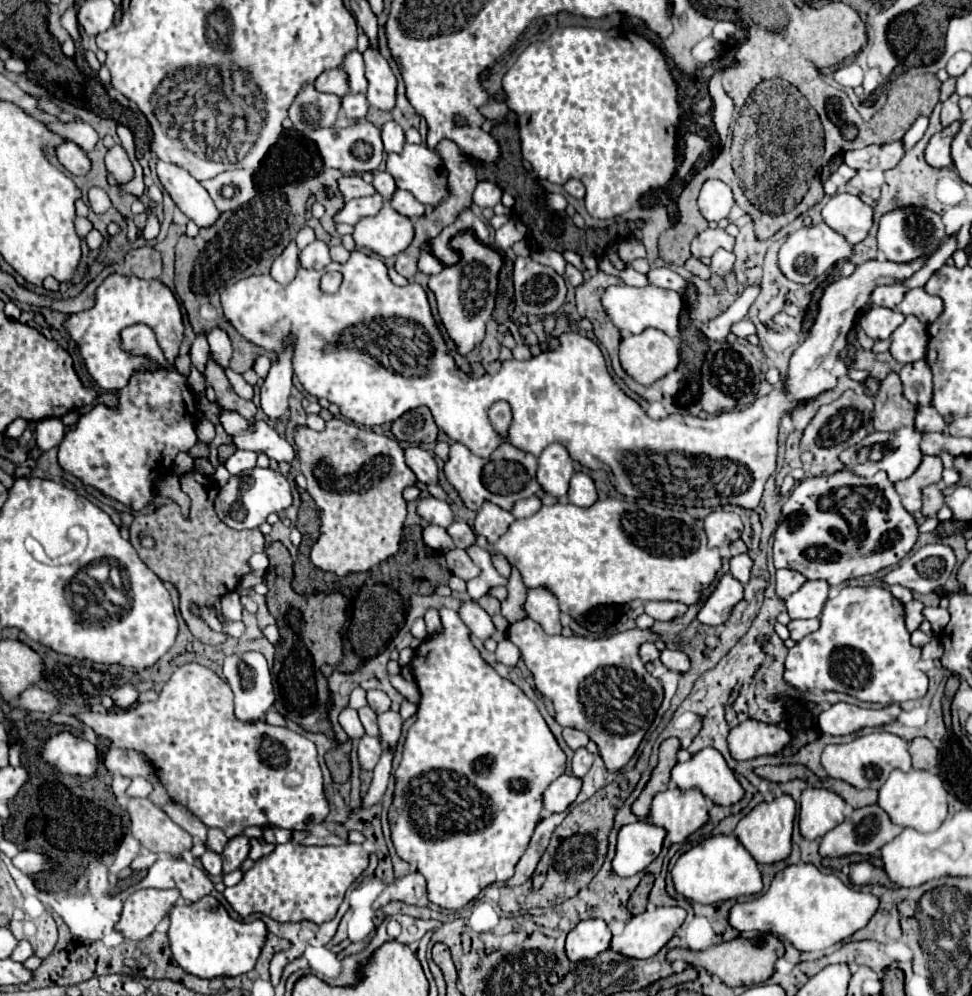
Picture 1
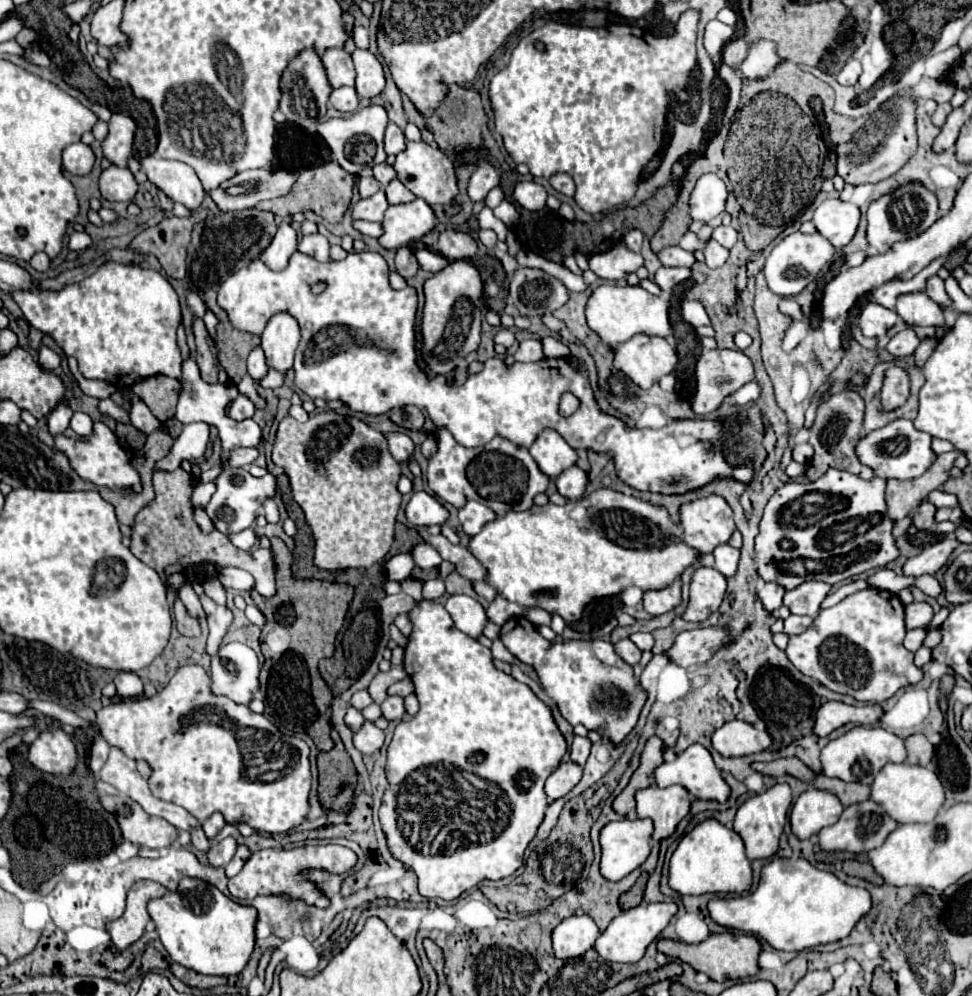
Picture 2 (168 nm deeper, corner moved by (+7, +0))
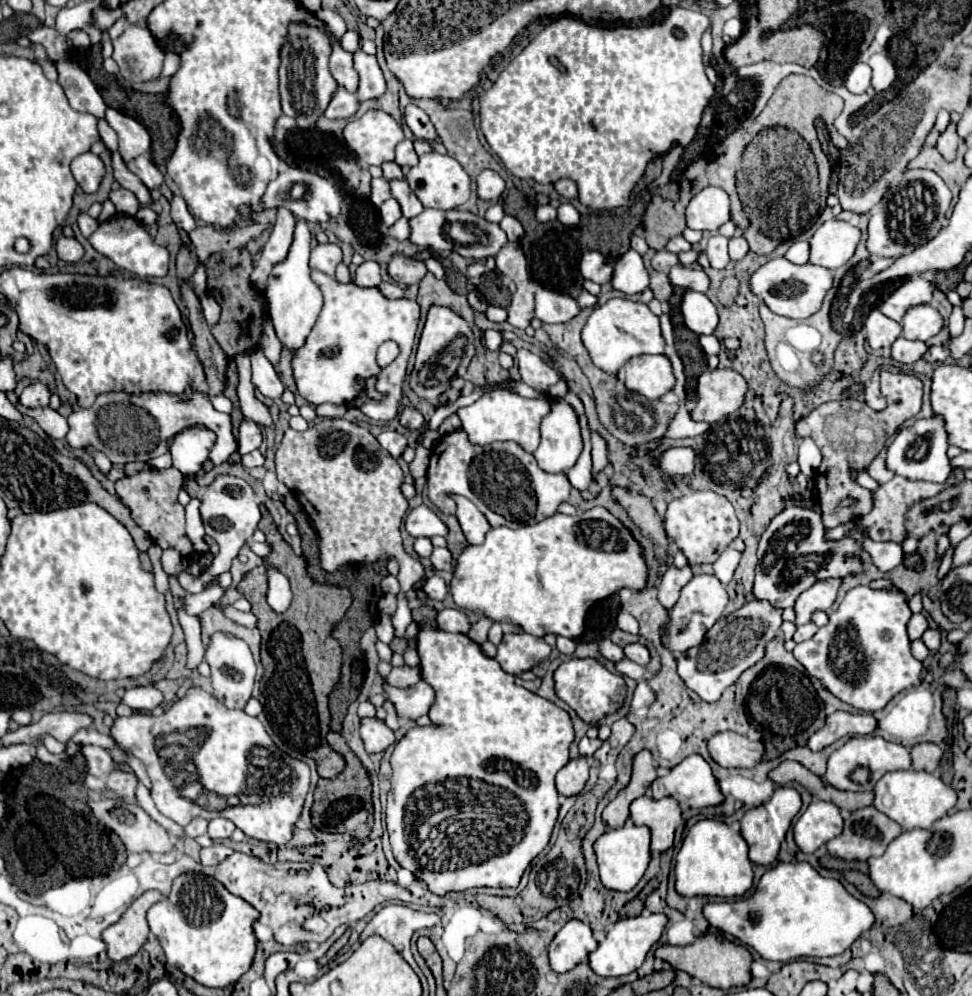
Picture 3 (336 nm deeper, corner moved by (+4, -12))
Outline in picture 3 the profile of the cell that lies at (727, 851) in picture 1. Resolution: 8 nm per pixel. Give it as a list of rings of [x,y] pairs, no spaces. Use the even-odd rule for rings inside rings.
[[[704,819],[690,827],[682,849],[676,855],[676,891],[684,897],[740,897],[752,887],[752,863],[748,859],[748,845],[740,833],[732,831],[724,821]]]

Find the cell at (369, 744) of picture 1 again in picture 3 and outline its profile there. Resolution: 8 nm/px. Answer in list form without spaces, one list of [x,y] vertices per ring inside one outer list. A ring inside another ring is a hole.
[[[378,717],[360,719],[360,737],[368,753],[382,753],[388,745],[394,743],[392,729]]]

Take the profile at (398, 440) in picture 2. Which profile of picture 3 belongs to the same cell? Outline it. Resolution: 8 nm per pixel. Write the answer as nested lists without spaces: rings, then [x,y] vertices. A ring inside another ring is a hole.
[[[384,429],[376,439],[392,457],[400,457],[402,451],[406,449],[406,437],[396,433],[394,429]]]

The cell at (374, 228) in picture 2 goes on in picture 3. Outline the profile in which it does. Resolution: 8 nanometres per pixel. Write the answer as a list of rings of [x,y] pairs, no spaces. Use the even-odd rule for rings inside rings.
[[[402,217],[402,219],[398,219],[390,229],[388,229],[388,233],[392,235],[392,237],[396,237],[396,239],[408,239],[410,237],[410,233],[412,233],[412,229],[410,229],[410,221],[406,219],[406,217]]]

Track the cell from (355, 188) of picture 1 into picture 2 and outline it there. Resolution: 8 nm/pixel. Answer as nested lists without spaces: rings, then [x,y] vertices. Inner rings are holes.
[[[367,177],[367,179],[357,181],[357,189],[359,189],[361,197],[371,197],[373,193],[377,193],[381,189],[381,185],[373,177]]]

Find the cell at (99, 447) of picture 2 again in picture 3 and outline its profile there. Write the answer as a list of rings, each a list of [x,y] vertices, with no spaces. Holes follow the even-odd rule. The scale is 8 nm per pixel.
[[[20,403],[16,404],[16,408],[24,415],[30,415],[32,419],[38,421],[38,425],[44,429],[44,433],[56,441],[64,441],[69,430],[67,420],[54,409],[50,407],[38,407],[38,409],[30,409]]]

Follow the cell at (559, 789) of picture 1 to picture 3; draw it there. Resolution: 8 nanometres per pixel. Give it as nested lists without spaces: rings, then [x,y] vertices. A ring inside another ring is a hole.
[[[584,755],[570,759],[556,775],[558,793],[564,797],[578,795],[586,781],[588,781],[588,761]]]

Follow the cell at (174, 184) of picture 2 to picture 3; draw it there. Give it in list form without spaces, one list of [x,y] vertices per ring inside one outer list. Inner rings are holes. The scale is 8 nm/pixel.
[[[136,157],[136,159],[128,161],[126,167],[128,167],[134,175],[138,175],[138,179],[140,179],[148,189],[156,189],[156,187],[160,187],[160,185],[164,183],[162,173],[160,173],[160,171],[156,169],[156,165],[154,165],[150,159],[146,159],[146,157]]]

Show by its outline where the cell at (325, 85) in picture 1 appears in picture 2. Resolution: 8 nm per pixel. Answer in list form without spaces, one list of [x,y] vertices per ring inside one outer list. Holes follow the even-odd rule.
[[[327,49],[321,61],[333,89],[343,87],[343,85],[349,85],[349,87],[353,85],[355,69],[353,69],[353,61],[349,53],[345,53],[343,49]]]

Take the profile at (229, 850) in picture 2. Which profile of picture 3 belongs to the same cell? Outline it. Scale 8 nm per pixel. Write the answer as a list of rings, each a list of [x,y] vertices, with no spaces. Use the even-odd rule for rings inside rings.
[[[224,843],[210,845],[210,847],[204,847],[200,851],[200,861],[202,861],[202,865],[216,865],[218,861],[224,861],[230,853],[234,853],[234,849],[224,845]]]

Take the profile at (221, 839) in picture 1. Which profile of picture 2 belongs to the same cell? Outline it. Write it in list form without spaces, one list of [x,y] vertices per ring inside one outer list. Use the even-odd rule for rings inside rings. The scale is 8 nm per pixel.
[[[213,813],[213,815],[203,823],[203,831],[205,831],[205,835],[207,835],[209,839],[213,839],[213,837],[223,829],[223,825],[225,825],[223,815],[221,815],[221,813]]]

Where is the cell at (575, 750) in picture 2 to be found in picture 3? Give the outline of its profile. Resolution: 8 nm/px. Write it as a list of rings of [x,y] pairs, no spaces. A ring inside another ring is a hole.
[[[582,737],[580,739],[580,755],[586,755],[586,757],[592,757],[592,753],[596,749],[600,749],[602,741],[596,737],[596,739],[588,739],[588,737]]]

